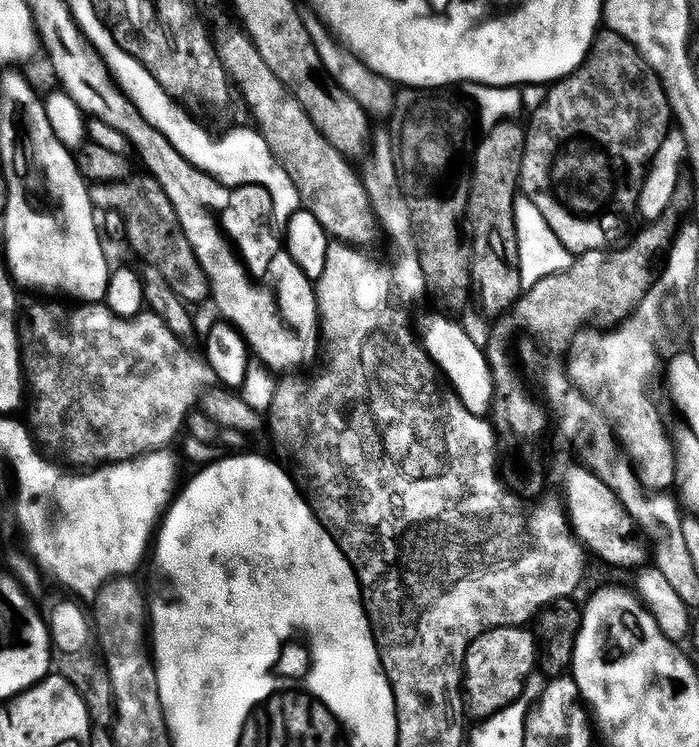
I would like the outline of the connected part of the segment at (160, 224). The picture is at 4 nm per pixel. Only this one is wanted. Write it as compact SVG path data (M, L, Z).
M147 174L133 177L123 183L92 184L92 203L100 210L120 212L126 222L126 244L129 244L143 263L157 269L173 287L177 295L188 306L200 304L206 300L206 277L196 262L196 255L182 230L182 222L178 222L178 214L174 206L170 206L170 198L166 198L166 190L158 186L158 182Z

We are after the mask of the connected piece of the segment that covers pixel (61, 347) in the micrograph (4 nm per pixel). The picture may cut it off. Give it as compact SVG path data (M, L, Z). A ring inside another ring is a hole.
M52 302L52 303L56 303L56 304L36 304L33 306L32 309L29 310L28 328L26 324L26 339L23 341L23 344L22 344L22 356L23 356L22 363L24 365L24 371L26 373L26 380L27 380L27 383L30 385L31 391L32 391L32 388L34 391L36 391L36 424L37 424L36 432L37 433L35 432L35 435L38 437L38 440L39 440L38 435L40 435L41 441L39 440L39 443L43 445L45 449L47 449L46 447L48 447L49 450L53 452L53 454L51 453L53 457L61 456L61 458L60 457L56 457L56 458L59 458L61 461L63 461L65 465L75 466L77 469L80 469L80 470L87 469L89 466L107 466L110 464L125 464L127 460L138 460L140 459L141 456L148 455L149 452L158 452L158 451L167 449L169 447L168 443L170 443L171 440L174 439L175 436L179 434L179 432L182 432L182 429L185 427L189 412L193 411L193 409L197 407L196 399L199 398L200 391L202 391L203 388L207 386L207 384L215 385L217 383L217 378L209 368L208 362L206 361L205 357L201 355L200 352L199 354L196 352L191 352L191 350L187 348L188 344L185 343L183 339L180 339L179 337L175 336L175 334L172 333L167 328L166 322L164 322L162 318L156 316L155 313L153 313L152 311L144 310L140 313L139 316L135 316L132 319L124 319L122 317L116 316L115 313L113 313L111 309L108 308L108 305L104 302L101 302L99 304L80 304L79 306L68 306L72 308L63 308L63 306L60 305L63 303L60 303L60 302Z

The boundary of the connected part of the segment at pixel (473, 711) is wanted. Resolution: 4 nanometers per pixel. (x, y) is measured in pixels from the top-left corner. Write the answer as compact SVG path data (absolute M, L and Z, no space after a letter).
M524 626L495 628L468 647L464 659L464 703L473 721L483 722L521 699L527 679L537 671L542 649L535 631Z

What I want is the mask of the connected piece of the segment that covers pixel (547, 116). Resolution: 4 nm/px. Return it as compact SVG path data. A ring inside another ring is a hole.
M604 30L597 35L596 42L592 46L592 55L588 57L584 67L576 71L573 76L567 76L566 79L551 85L547 92L548 97L537 106L532 121L527 121L526 124L528 137L522 158L519 191L526 198L530 198L530 202L534 202L534 206L538 206L542 218L546 218L546 226L550 226L550 230L554 230L558 242L562 242L562 246L566 246L566 250L570 250L573 254L579 254L611 249L621 243L620 235L628 228L628 215L631 212L635 213L640 203L640 191L644 185L646 169L658 154L658 146L662 146L662 142L668 137L669 131L673 127L674 117L666 90L659 78L656 77L656 71L642 59L634 45L626 42L626 38L622 38L616 32Z

